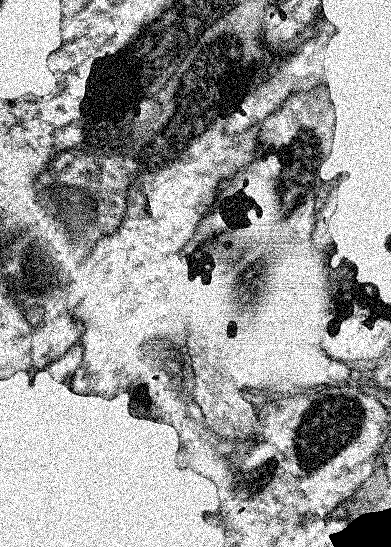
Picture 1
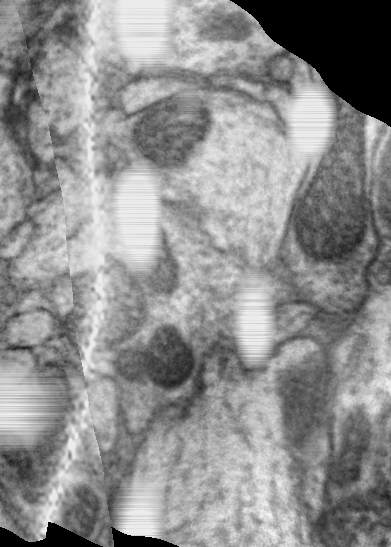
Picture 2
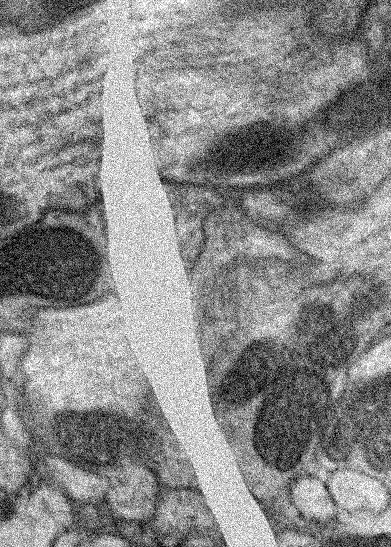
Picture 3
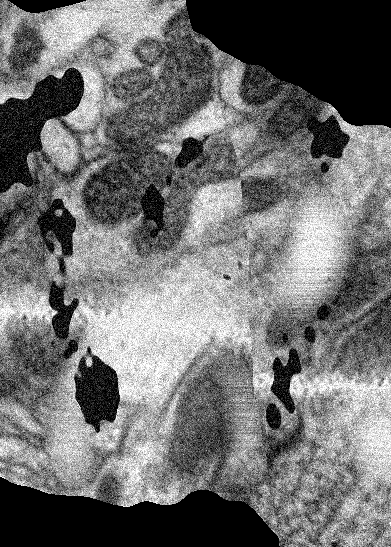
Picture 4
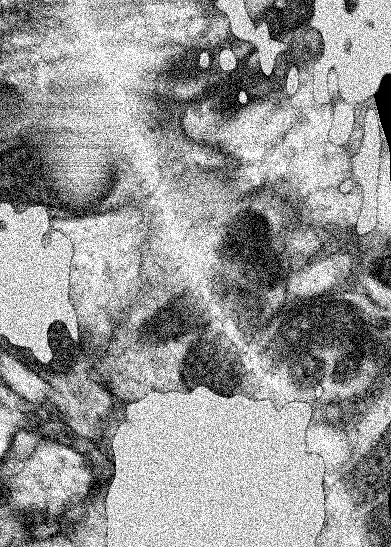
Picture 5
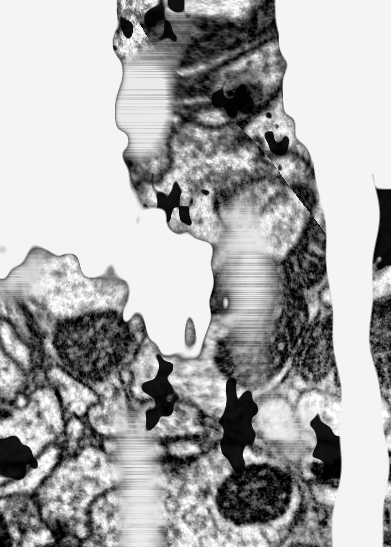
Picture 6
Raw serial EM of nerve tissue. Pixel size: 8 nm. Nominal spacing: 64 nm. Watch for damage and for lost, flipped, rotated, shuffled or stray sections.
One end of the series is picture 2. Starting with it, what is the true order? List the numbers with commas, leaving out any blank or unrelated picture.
2, 5, 3, 6, 4, 1

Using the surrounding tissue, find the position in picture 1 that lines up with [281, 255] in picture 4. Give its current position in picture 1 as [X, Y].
[233, 147]

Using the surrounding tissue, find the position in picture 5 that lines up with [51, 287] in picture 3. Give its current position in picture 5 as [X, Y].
[61, 196]

